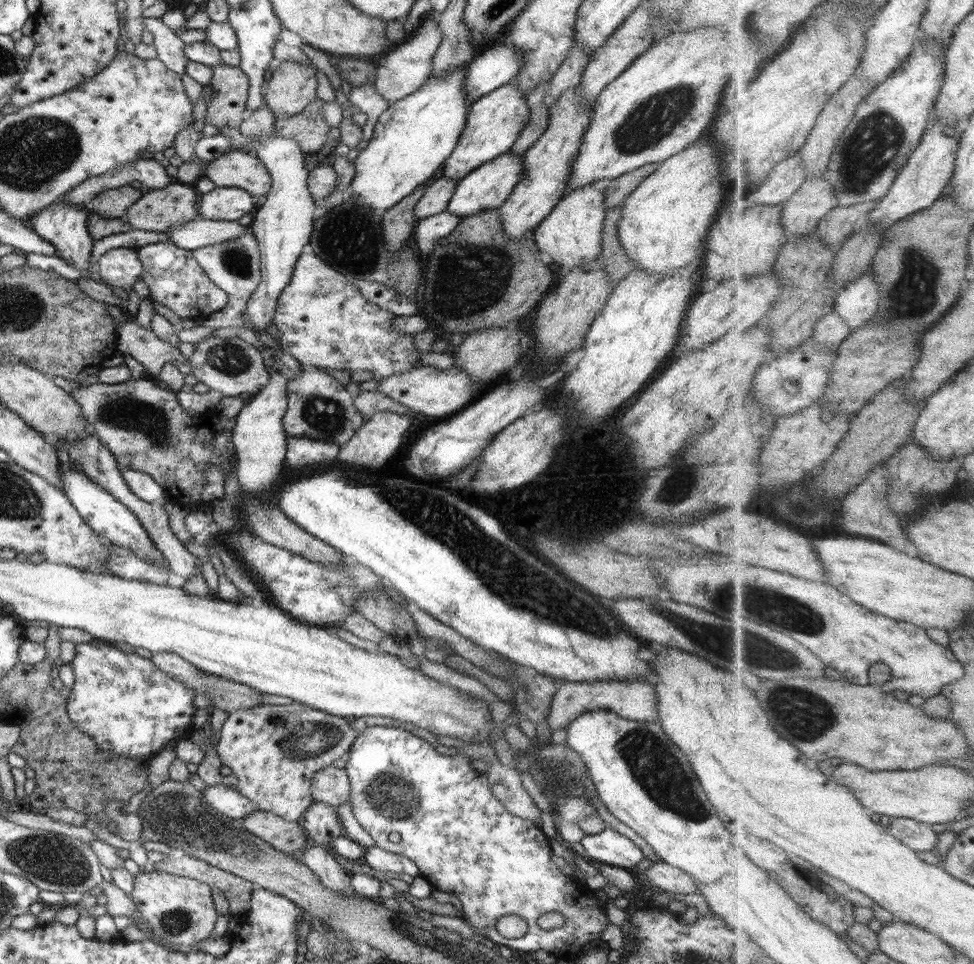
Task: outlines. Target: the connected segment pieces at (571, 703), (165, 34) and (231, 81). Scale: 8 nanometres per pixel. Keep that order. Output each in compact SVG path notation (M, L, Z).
M608 679L586 682L566 681L557 689L551 699L551 708L547 716L548 728L554 733L556 730L568 727L569 724L586 711L604 709L618 716L626 717L638 722L657 722L657 698L654 685L644 679Z
M144 18L144 29L154 35L154 48L168 70L182 76L189 58L184 54L184 42L180 40L161 18Z
M221 62L212 67L210 88L213 96L208 100L205 124L222 128L243 122L249 91L249 76L239 67Z

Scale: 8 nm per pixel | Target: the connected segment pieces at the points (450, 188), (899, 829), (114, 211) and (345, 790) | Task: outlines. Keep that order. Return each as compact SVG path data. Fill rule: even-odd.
M435 177L416 203L414 216L417 220L440 214L447 210L453 192L460 180L450 177Z
M891 818L891 833L917 852L933 851L939 841L939 834L932 823L920 822L913 818Z
M130 185L105 190L97 194L88 204L90 212L107 219L124 219L125 212L141 196L142 191Z
M327 766L316 772L311 780L312 796L333 807L338 808L340 803L349 802L349 776L343 768Z

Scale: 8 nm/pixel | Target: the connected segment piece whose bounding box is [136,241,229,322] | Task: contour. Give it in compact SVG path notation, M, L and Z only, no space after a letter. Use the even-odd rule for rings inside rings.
M168 241L148 244L136 250L143 264L141 279L149 286L151 298L167 306L180 318L189 318L198 322L205 321L210 314L222 310L229 296L208 278L204 269L194 259L192 251L183 250Z

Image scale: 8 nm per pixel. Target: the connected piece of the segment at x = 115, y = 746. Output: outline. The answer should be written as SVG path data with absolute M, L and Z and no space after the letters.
M94 640L75 644L75 657L69 665L75 674L75 683L66 698L69 717L76 723L76 728L94 739L101 749L130 758L150 760L174 740L186 739L186 732L197 730L192 724L192 716L197 710L193 703L195 692L162 672L150 659L136 653L126 653L114 644Z

